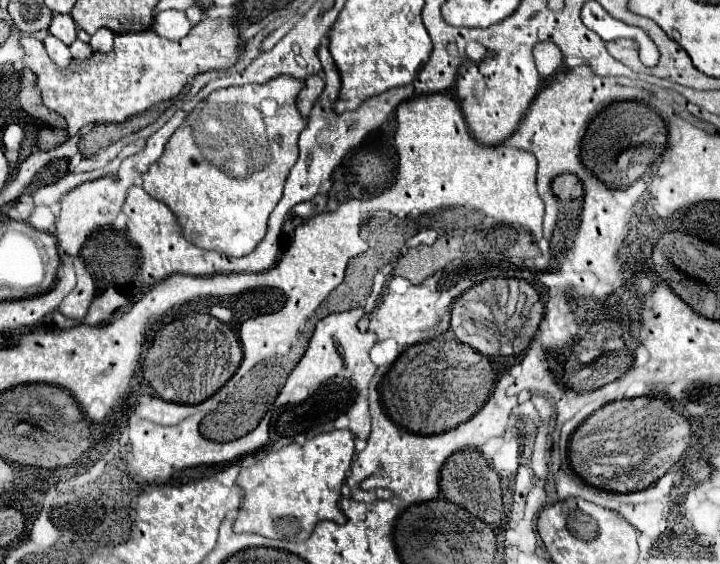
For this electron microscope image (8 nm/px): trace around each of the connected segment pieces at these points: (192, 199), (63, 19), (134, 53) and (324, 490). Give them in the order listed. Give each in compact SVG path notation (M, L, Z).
M279 76L265 84L249 84L219 90L213 94L213 102L221 104L251 104L259 106L261 100L273 98L277 102L277 112L271 118L265 118L267 142L271 158L265 166L255 168L253 172L237 178L225 174L213 162L209 162L199 146L193 142L189 120L171 136L165 146L163 156L149 168L143 176L143 190L149 192L159 202L165 202L185 232L185 238L203 250L223 252L227 256L245 256L251 254L267 230L267 218L281 200L285 178L297 160L299 154L299 134L305 128L305 118L297 110L297 96L305 84L297 78Z
M69 14L67 16L53 16L49 32L55 38L63 40L67 46L77 40L77 26L75 26L75 22L73 22L73 18Z
M205 18L197 26L193 26L185 38L181 38L177 42L165 42L151 30L117 34L115 46L109 54L93 52L93 56L89 60L81 60L81 62L73 60L67 68L57 68L51 62L51 58L47 56L43 42L39 42L31 36L23 36L19 40L19 46L23 48L25 68L29 68L37 78L35 86L41 90L43 104L67 120L69 136L77 136L79 128L83 128L87 124L105 124L105 122L119 124L135 114L141 114L143 110L151 108L153 104L175 98L185 88L189 78L195 78L197 74L233 68L233 64L241 58L243 48L245 48L245 42L239 38L239 32L241 32L241 28L235 18Z
M331 430L309 438L305 444L293 442L277 452L269 452L257 464L243 468L235 480L243 490L243 504L233 522L233 530L301 542L311 536L321 520L345 524L347 518L337 502L353 460L353 440L349 430Z

